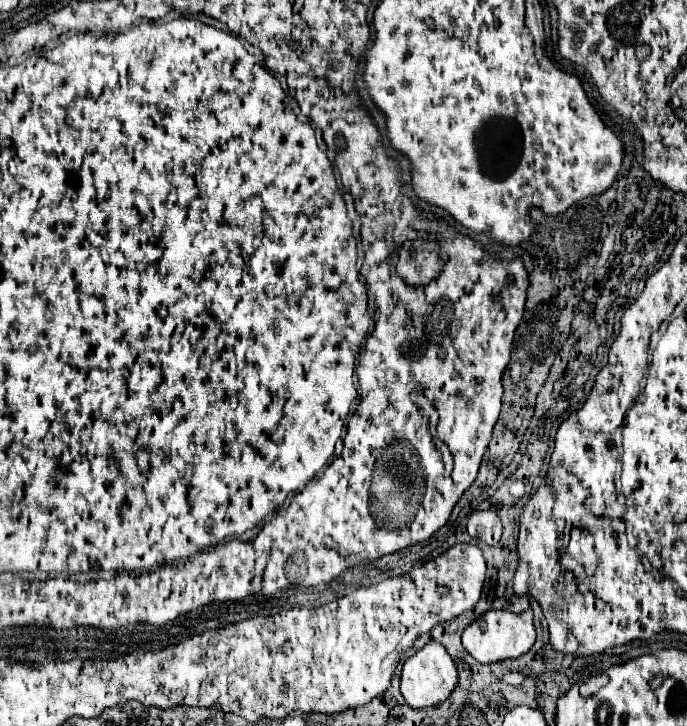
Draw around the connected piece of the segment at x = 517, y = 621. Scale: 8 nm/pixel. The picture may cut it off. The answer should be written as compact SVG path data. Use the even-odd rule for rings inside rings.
M489 610L479 616L473 624L469 624L463 632L463 646L465 650L481 664L493 664L507 658L519 658L535 642L535 626L533 626L533 612L507 612L507 610Z

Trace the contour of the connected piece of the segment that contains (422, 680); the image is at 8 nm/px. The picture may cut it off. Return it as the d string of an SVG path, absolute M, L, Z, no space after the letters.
M439 642L425 644L419 652L405 660L401 670L401 694L411 708L431 708L443 704L449 698L449 694L457 688L457 684L459 684L457 664L449 656L445 646Z

